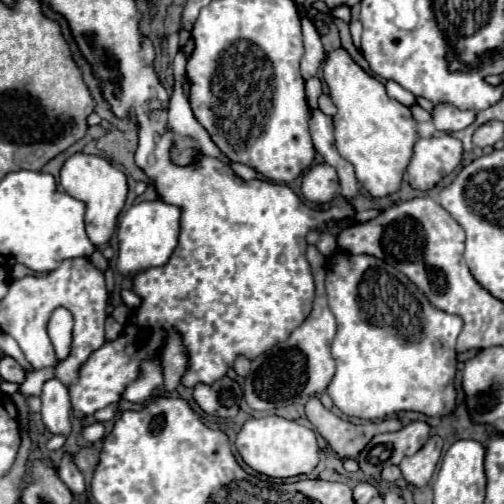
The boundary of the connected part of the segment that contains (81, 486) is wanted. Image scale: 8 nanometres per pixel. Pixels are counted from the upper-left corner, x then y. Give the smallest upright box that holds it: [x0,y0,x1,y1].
[57,452,85,494]

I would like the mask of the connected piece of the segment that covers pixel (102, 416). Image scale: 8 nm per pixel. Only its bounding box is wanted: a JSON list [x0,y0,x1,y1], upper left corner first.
[95,402,119,422]

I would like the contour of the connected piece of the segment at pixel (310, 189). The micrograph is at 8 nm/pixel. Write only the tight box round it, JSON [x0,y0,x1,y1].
[301,164,339,204]

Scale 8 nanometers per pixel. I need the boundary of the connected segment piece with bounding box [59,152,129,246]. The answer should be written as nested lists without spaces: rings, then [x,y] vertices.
[[[77,152],[71,158],[67,158],[67,162],[63,164],[59,182],[69,196],[85,202],[85,228],[87,228],[89,240],[95,246],[107,244],[115,232],[117,216],[123,210],[127,200],[127,190],[129,190],[127,176],[101,156],[89,156],[89,154]]]

